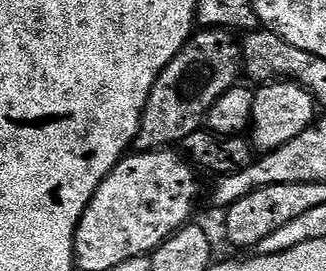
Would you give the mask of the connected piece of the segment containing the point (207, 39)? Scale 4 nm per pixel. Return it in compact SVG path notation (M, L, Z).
M203 28L192 33L181 53L165 67L153 84L143 109L139 134L134 140L134 145L140 151L165 150L182 144L204 125L209 108L213 108L217 99L240 81L245 59L235 38L234 33L225 30Z

